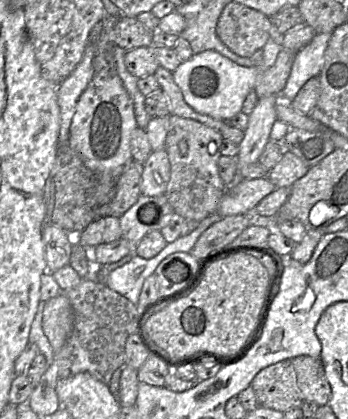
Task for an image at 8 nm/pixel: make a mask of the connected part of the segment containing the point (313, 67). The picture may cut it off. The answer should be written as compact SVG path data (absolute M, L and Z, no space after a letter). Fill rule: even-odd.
M317 33L309 44L297 52L290 76L282 91L282 96L288 101L294 100L310 78L319 76L330 38L331 33Z

